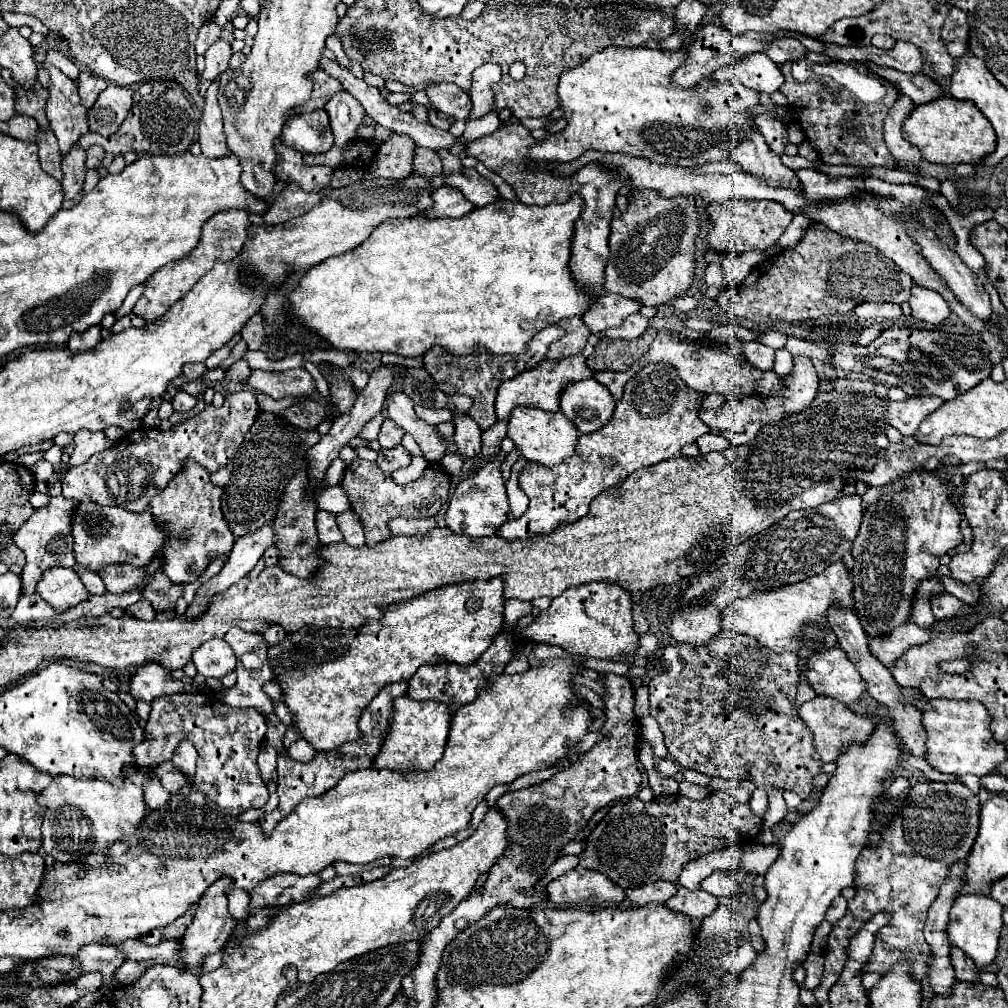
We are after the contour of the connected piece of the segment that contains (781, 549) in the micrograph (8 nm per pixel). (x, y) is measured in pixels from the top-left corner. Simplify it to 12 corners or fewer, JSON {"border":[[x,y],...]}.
{"border":[[862,499],[788,513],[700,573],[684,603],[822,573],[852,549]]}

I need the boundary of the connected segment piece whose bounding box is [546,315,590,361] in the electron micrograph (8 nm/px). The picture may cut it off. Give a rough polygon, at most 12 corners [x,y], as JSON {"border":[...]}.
{"border":[[582,317],[560,319],[566,331],[548,347],[548,361],[580,353],[590,337]]}

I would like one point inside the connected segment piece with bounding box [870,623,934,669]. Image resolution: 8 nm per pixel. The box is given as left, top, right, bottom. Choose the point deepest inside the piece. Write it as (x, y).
(887, 650)

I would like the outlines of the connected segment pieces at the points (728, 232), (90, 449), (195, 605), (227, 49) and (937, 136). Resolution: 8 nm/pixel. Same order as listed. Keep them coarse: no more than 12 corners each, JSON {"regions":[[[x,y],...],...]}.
{"regions":[[[778,201],[710,205],[708,247],[764,251],[792,221]],[[78,431],[70,465],[82,465],[114,443],[103,431]],[[268,521],[236,539],[228,561],[198,589],[188,605],[196,619],[216,591],[228,589],[254,569],[276,533]],[[218,39],[206,51],[204,79],[216,79],[228,69],[232,45]],[[974,103],[918,105],[902,135],[930,163],[978,163],[996,133]]]}

